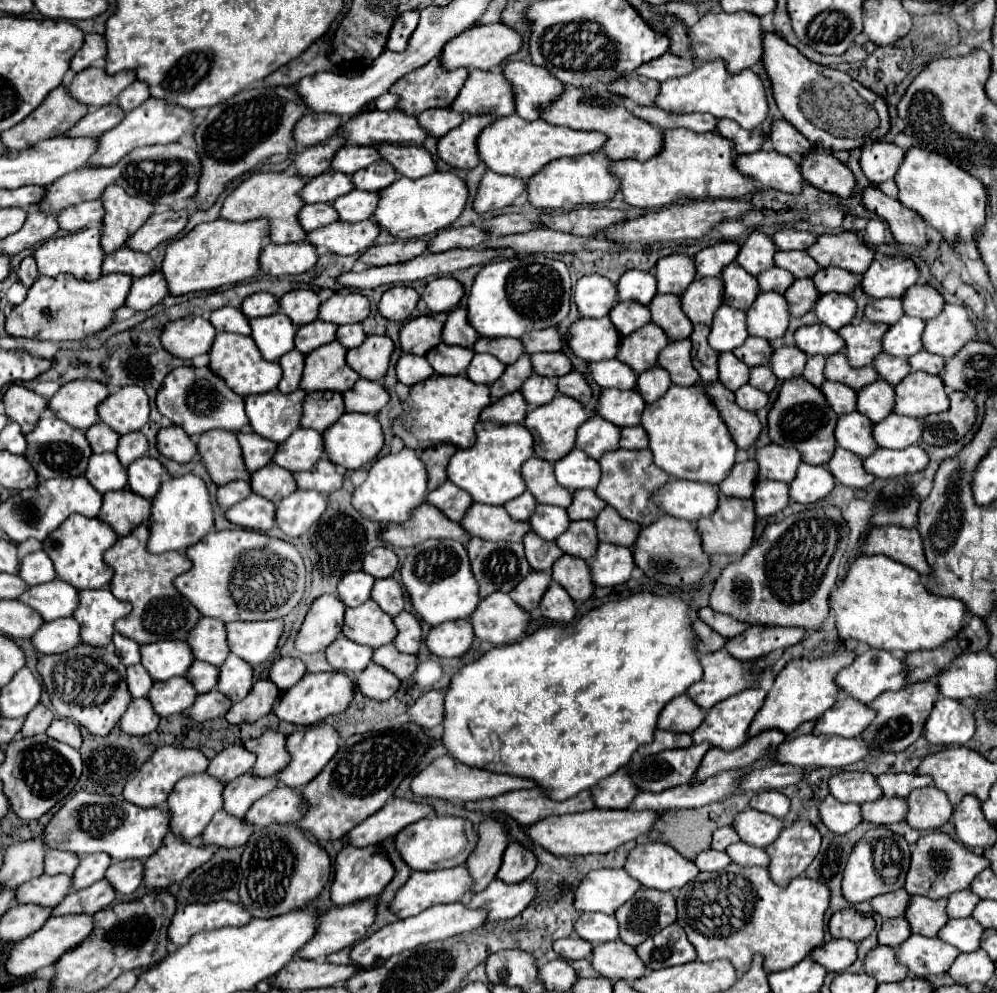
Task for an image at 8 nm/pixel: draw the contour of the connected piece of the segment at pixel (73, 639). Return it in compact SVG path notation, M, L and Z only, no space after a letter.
M55 619L53 623L45 623L37 635L31 639L33 647L39 653L65 653L81 643L79 623L71 619Z

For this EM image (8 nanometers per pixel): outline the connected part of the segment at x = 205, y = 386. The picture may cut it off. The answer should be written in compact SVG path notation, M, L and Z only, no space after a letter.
M177 367L167 377L157 393L157 409L163 417L183 427L187 435L197 437L211 429L241 431L249 421L245 415L245 399L231 391L217 373L209 367Z

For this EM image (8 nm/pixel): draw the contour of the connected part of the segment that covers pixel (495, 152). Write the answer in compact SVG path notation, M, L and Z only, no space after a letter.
M519 115L501 117L493 123L489 123L481 135L477 137L477 153L479 159L495 173L499 175L511 175L519 179L529 179L537 171L541 171L547 163L559 159L559 157L575 157L575 155L587 155L595 153L603 147L605 135L601 133L583 133L567 127L549 125L541 119L537 121L525 121Z

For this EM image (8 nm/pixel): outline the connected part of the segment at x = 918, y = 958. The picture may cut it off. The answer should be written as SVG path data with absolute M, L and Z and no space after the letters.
M911 935L897 947L897 959L907 965L915 977L947 973L957 955L959 951L955 951L953 945L923 935Z

